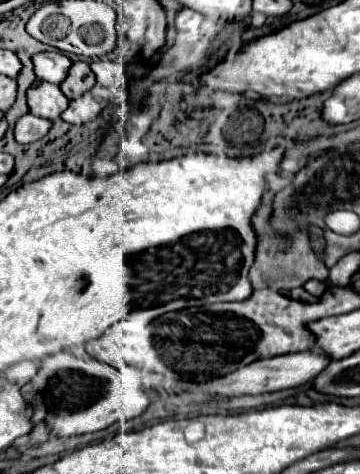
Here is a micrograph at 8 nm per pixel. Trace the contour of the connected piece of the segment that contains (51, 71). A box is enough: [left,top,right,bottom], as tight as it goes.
[31,52,71,84]

